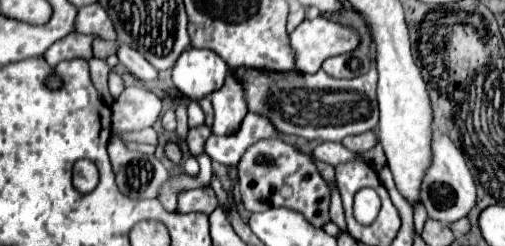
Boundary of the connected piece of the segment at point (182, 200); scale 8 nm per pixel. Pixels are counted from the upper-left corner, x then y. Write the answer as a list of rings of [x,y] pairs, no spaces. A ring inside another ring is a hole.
[[[213,188],[209,190],[185,190],[178,195],[177,211],[183,214],[203,212],[209,214],[217,206]]]

